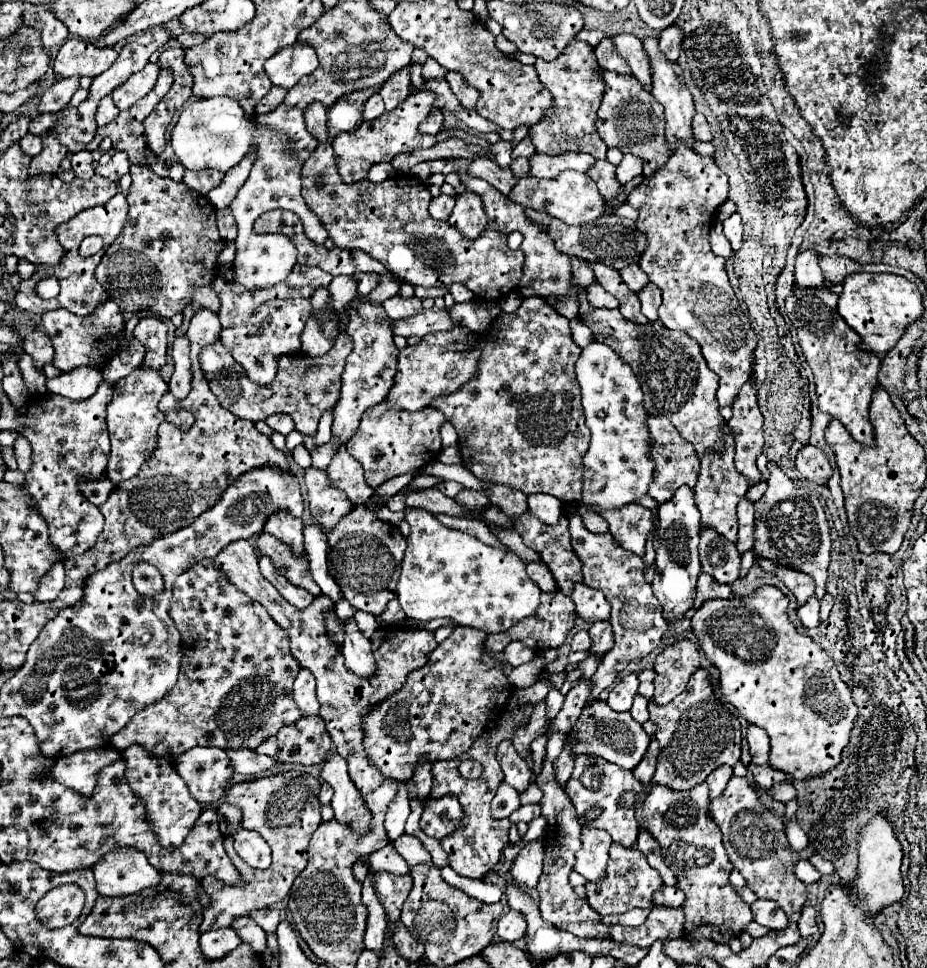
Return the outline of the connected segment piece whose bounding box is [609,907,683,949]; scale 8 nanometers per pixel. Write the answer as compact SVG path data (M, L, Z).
M653 907L647 921L633 929L623 925L611 925L609 933L617 943L629 943L639 947L651 947L655 939L677 939L683 937L683 909Z

